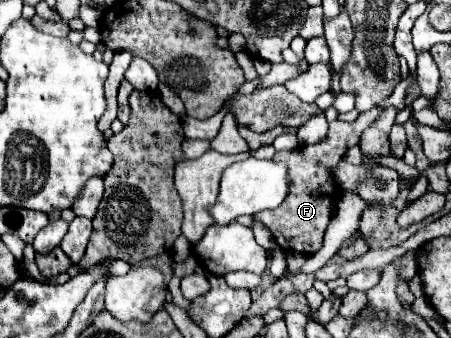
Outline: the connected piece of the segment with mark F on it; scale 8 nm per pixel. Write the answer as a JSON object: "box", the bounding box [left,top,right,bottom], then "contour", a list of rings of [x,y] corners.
{"box":[254,108,380,256],"contour":[[[372,108],[362,112],[356,122],[332,122],[328,136],[322,142],[274,154],[274,160],[282,160],[288,164],[288,172],[292,176],[292,192],[288,192],[288,198],[284,200],[284,204],[280,204],[280,208],[270,212],[258,212],[254,220],[260,220],[268,226],[282,250],[294,250],[300,254],[306,252],[306,256],[312,256],[322,248],[328,220],[338,204],[338,184],[334,182],[332,170],[344,158],[346,150],[360,142],[360,134],[364,132],[364,128],[368,128],[368,124],[372,124],[378,114],[380,108]]]}

